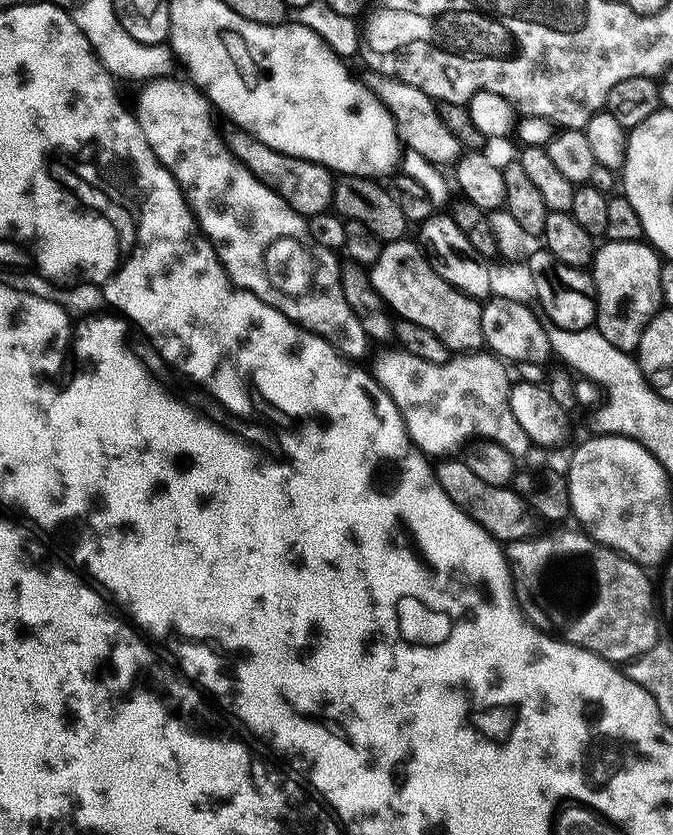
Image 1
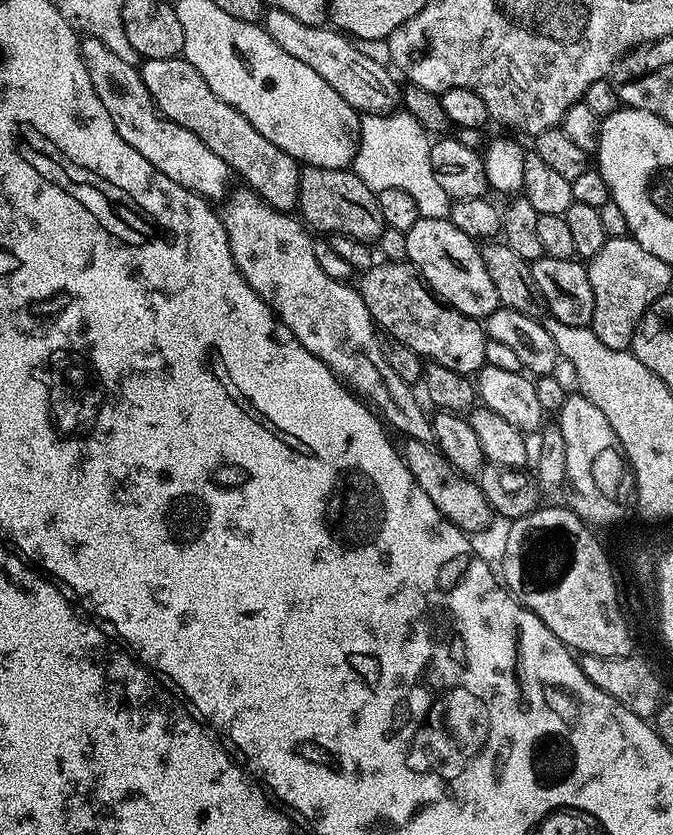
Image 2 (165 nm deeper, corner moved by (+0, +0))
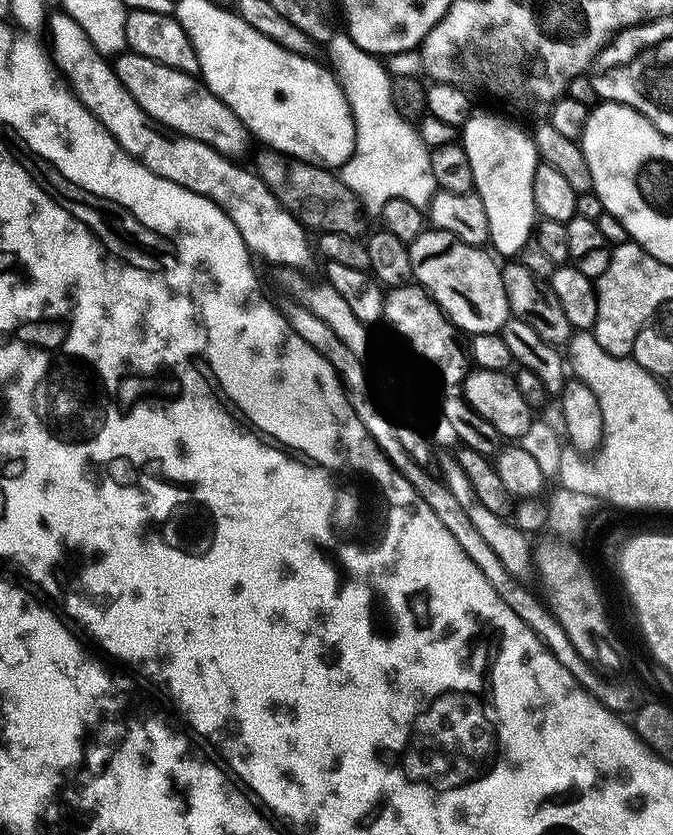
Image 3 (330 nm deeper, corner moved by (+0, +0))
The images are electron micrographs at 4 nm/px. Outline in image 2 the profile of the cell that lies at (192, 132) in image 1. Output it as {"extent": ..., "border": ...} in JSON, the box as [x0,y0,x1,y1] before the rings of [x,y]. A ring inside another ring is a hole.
{"extent":[219,190,432,441],"border":[[[251,190],[243,191],[234,194],[232,192],[223,201],[224,212],[222,208],[219,213],[226,230],[226,238],[230,242],[230,254],[242,278],[266,301],[273,316],[291,330],[294,338],[298,338],[298,342],[302,342],[302,346],[306,346],[306,350],[310,350],[314,358],[318,358],[334,375],[340,377],[355,395],[367,401],[393,429],[396,427],[408,440],[431,441],[432,421],[427,415],[424,417],[425,405],[419,395],[416,397],[412,393],[415,392],[413,385],[402,382],[402,378],[398,378],[398,374],[390,370],[386,358],[382,358],[377,325],[370,310],[366,310],[366,302],[359,291],[351,283],[330,278],[330,274],[326,274],[326,270],[318,266],[318,258],[314,258],[313,237],[295,215],[272,208]]]}

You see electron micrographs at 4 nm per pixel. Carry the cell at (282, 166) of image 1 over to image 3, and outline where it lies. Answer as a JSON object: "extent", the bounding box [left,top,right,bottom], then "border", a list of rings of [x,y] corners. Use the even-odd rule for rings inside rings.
{"extent":[114,50,250,158],"border":[[[131,50],[115,57],[114,67],[122,86],[130,90],[130,98],[134,98],[134,102],[138,102],[138,106],[142,106],[142,110],[146,110],[146,114],[150,114],[150,118],[154,118],[163,128],[175,132],[177,136],[194,138],[229,158],[239,158],[238,156],[247,154],[248,140],[250,141],[248,127],[236,117],[230,106],[223,104],[193,73],[162,66],[150,58],[142,58]]]}

